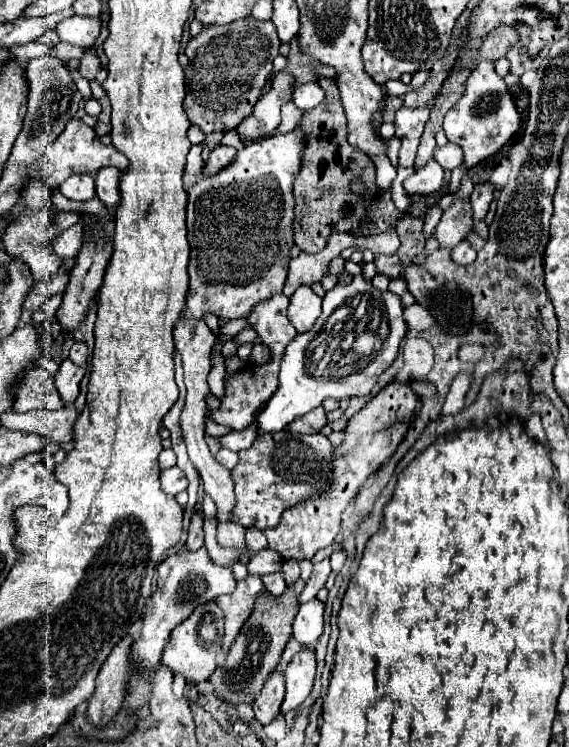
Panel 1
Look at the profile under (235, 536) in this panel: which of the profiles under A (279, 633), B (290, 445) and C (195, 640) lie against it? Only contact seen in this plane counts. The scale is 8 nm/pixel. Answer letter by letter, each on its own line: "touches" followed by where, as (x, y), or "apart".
A: apart
B: touches (238, 524)
C: apart

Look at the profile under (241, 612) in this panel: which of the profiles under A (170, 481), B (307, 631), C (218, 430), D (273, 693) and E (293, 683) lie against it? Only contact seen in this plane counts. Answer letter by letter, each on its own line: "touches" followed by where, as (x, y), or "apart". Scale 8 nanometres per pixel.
A: apart
B: apart
C: apart
D: apart
E: apart

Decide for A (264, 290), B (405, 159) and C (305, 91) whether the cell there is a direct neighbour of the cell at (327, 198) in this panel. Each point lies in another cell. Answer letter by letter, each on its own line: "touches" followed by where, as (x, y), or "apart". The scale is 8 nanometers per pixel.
A: touches (293, 183)
B: apart
C: touches (322, 100)

